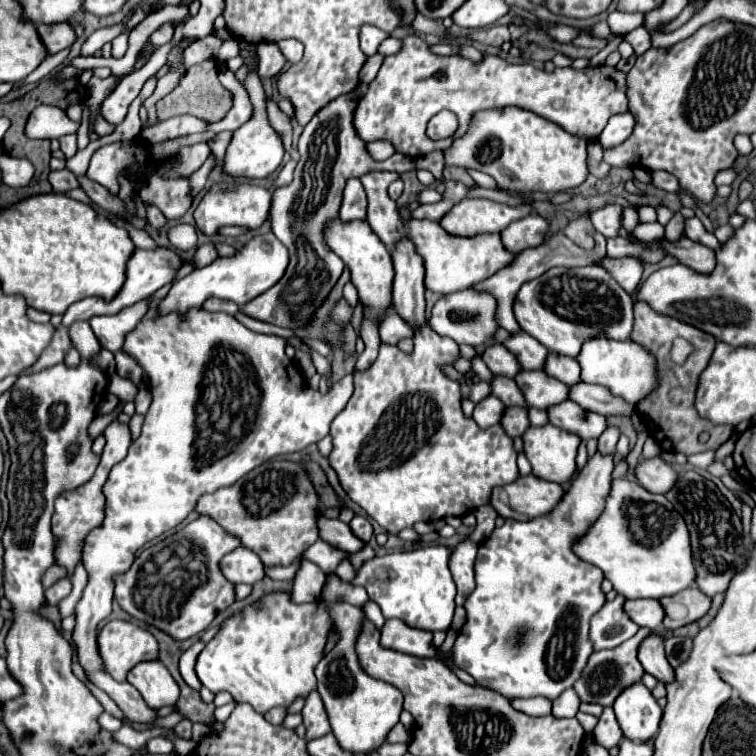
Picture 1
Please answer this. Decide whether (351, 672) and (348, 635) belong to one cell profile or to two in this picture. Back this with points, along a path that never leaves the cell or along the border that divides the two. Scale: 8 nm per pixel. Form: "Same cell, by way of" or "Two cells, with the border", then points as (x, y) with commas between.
Same cell, by way of (349, 655)

